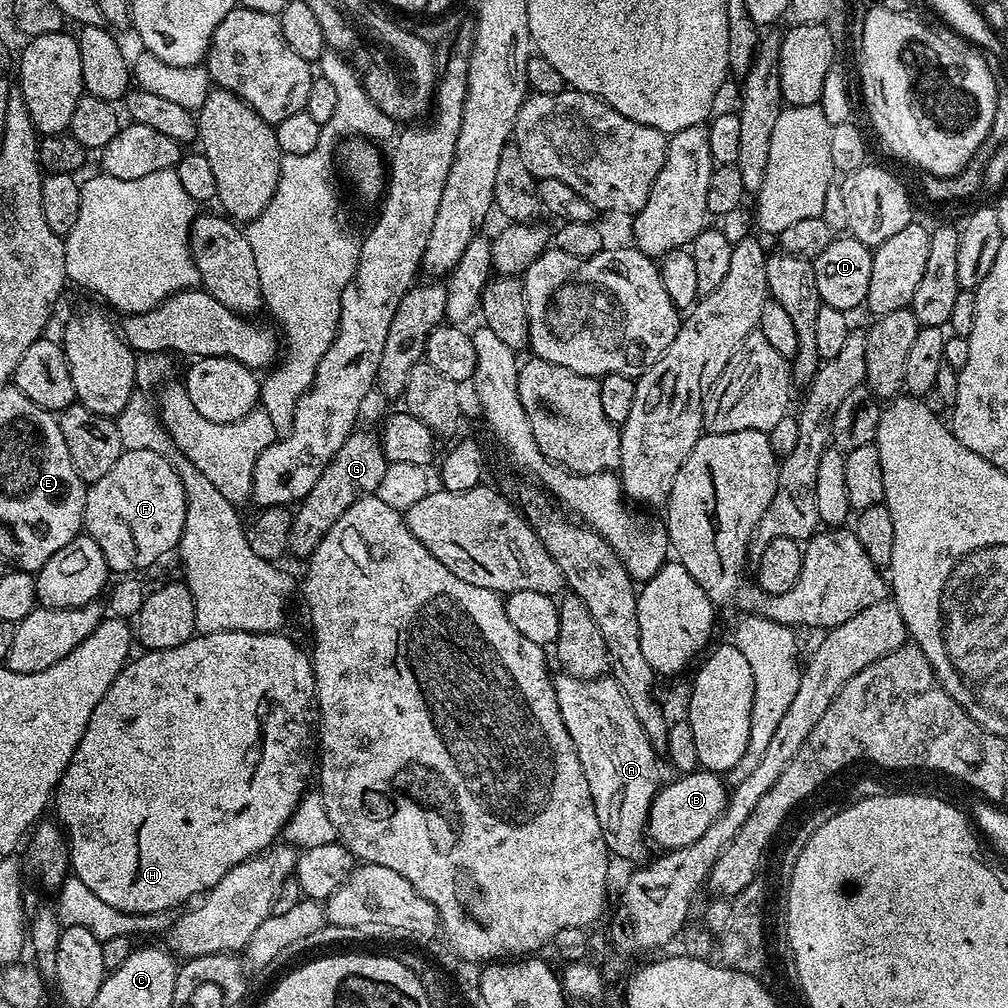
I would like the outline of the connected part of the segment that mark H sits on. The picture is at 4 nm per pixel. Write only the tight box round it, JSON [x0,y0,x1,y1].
[54,632,316,916]

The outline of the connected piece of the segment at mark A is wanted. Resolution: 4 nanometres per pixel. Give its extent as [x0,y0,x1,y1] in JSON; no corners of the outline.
[554,674,658,860]

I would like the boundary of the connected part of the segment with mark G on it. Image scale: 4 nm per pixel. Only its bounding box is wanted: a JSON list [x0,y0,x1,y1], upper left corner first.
[288,430,390,558]

